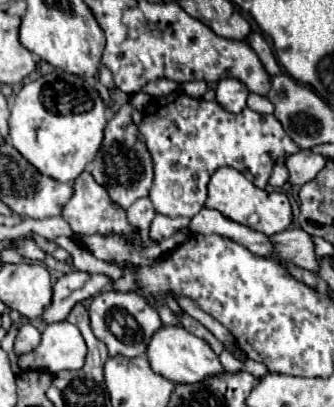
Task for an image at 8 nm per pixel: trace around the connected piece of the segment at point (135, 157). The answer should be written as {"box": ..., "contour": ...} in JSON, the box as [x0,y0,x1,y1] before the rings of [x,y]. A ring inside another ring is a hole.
{"box":[87,92,153,208],"contour":[[[139,92],[131,98],[131,102],[127,102],[125,106],[121,106],[121,110],[117,110],[117,114],[107,122],[105,140],[103,140],[101,150],[97,152],[97,158],[87,166],[87,170],[93,174],[93,178],[107,188],[111,200],[115,204],[119,204],[121,208],[129,208],[135,200],[149,196],[149,190],[153,184],[151,154],[147,152],[145,144],[141,144],[137,140],[137,128],[131,120],[131,112],[143,110],[147,106],[147,102],[149,102],[149,96]]]}

